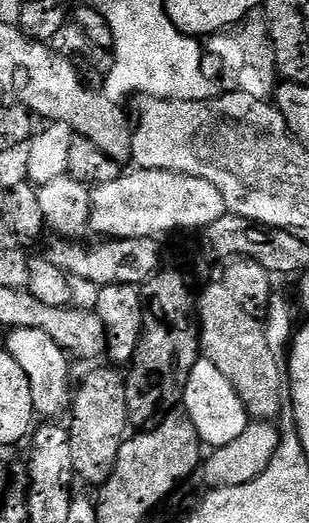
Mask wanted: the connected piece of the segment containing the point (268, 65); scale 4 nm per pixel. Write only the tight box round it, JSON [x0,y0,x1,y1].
[206,18,278,100]

